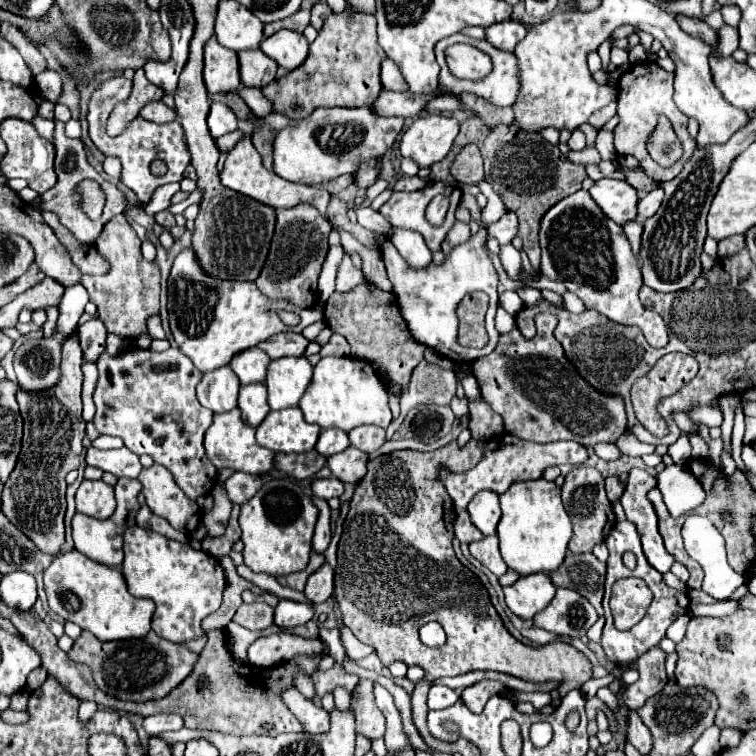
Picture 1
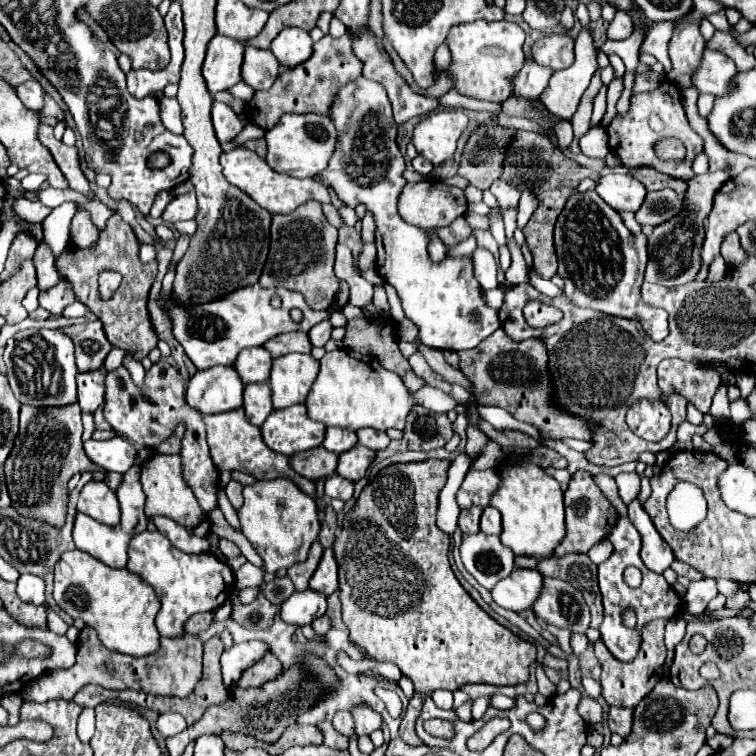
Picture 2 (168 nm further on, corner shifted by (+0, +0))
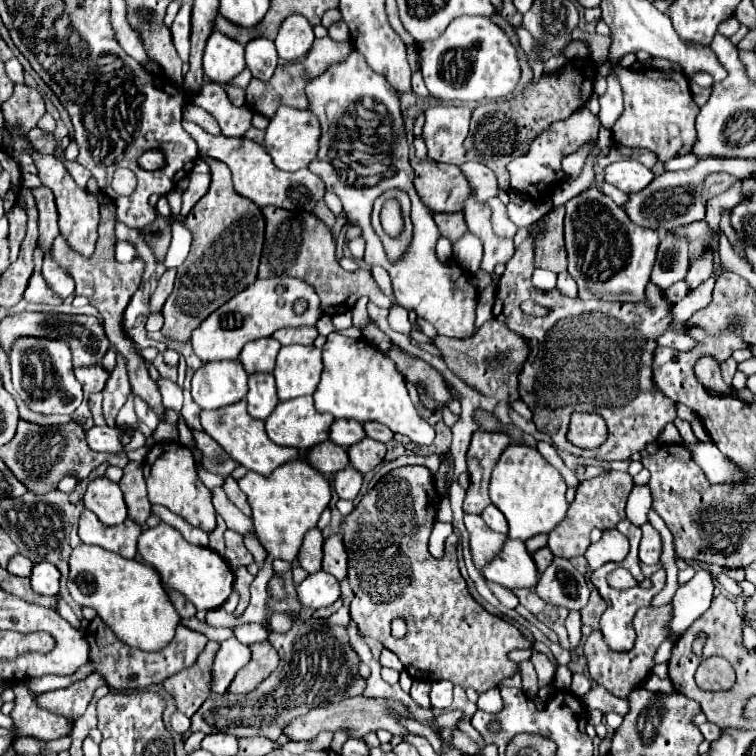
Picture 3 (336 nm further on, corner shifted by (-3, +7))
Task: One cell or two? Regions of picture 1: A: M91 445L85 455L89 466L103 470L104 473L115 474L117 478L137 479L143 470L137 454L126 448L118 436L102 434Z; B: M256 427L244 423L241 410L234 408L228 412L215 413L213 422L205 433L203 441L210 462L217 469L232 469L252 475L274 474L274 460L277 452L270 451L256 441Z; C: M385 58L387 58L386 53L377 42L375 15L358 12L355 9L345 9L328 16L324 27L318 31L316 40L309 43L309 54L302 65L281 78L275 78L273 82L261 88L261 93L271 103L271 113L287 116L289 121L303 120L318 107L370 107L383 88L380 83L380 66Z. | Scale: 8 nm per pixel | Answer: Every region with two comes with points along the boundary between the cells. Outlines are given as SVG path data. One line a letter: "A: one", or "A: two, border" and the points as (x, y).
A: two, border (92, 446), (100, 449), (123, 447)
B: one
C: one

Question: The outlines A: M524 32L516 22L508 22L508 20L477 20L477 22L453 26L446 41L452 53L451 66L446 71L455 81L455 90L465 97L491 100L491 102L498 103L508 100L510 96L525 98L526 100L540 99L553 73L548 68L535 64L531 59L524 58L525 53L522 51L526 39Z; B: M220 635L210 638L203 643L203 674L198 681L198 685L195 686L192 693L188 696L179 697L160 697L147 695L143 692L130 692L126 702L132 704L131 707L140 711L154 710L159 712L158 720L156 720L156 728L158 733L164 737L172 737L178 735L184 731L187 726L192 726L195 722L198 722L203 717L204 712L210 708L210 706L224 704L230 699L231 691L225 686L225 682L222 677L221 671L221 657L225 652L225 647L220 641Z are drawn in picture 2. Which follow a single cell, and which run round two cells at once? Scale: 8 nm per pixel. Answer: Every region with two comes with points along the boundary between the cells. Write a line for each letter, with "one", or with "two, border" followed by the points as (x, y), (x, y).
A: two, border (525, 59), (520, 69), (508, 80), (511, 95)
B: two, border (160, 713), (165, 711), (178, 712), (184, 718), (187, 725)

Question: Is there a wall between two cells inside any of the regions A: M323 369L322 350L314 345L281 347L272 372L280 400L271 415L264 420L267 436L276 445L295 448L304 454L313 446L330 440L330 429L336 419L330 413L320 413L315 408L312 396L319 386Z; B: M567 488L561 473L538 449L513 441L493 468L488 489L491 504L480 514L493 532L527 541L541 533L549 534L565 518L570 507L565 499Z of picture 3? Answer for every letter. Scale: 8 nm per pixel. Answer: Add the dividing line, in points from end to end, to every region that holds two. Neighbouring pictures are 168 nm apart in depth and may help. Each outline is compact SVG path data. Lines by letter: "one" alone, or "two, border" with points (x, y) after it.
A: two, border (311, 396), (301, 395), (295, 398), (280, 400)
B: two, border (491, 504), (504, 516), (507, 523), (506, 534)

